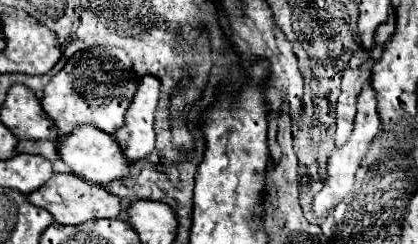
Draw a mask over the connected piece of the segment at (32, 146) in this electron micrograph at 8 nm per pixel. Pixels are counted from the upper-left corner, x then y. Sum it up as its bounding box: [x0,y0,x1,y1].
[17,141,57,161]

